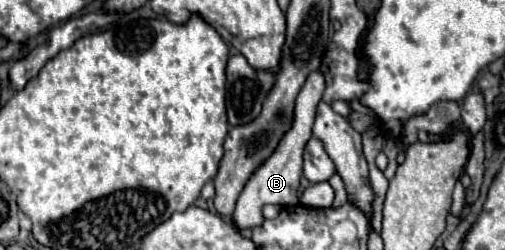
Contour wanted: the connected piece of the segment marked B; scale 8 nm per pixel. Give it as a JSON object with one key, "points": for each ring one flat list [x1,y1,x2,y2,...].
{"points":[[315,70,307,76,307,82,303,84,297,100,295,100,295,110,293,110,293,124,291,130,287,134,283,134,283,138,279,140,279,146,273,150,271,158,267,158,263,162,263,166,259,166,259,170,255,170,255,174,249,178,247,186,243,188,235,212,233,212,233,222,239,230,245,228,255,228,263,222,263,214,261,214,261,206,263,204,283,204,283,206,293,206,297,204,297,190,299,190,299,180,303,174,303,148,307,144,307,140,311,138,311,128,313,128,313,120,315,120,315,110,317,104,323,98,323,90,325,90,325,78,321,70]]}

